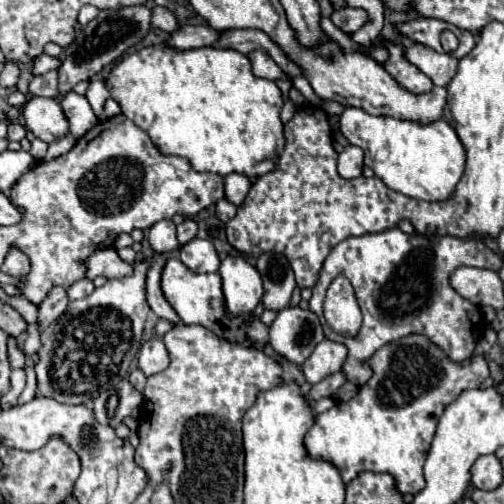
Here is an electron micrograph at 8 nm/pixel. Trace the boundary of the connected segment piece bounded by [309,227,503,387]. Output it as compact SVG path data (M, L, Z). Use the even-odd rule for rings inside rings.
M399 227L381 233L349 237L331 249L321 269L319 283L313 287L309 309L319 317L325 329L325 337L331 341L339 341L347 347L347 359L343 363L343 373L347 381L355 383L357 387L363 387L373 375L371 367L365 361L379 347L411 333L425 335L433 345L441 347L441 351L453 363L463 361L473 353L483 315L477 305L463 299L449 285L449 273L455 271L459 265L499 271L503 261L479 239L463 239L463 241L457 237L429 239L423 235L407 235ZM337 275L343 275L351 281L359 307L367 311L377 323L387 327L387 339L385 335L359 335L359 339L335 339L335 333L327 327L321 310L325 291Z

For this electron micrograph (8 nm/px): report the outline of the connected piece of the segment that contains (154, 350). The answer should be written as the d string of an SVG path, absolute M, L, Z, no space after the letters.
M157 337L145 341L139 351L139 369L147 377L151 377L155 373L161 373L167 365L169 365L169 357L167 357L167 349L163 341Z

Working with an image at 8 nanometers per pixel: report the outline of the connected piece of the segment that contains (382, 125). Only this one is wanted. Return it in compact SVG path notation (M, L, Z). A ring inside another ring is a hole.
M343 107L339 130L351 145L365 151L365 165L393 191L413 199L445 201L451 197L465 169L465 149L445 119L433 123L405 121L389 115L369 115L359 107Z

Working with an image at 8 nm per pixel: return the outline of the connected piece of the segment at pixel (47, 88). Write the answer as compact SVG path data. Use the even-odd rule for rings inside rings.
M49 71L49 73L43 73L43 75L35 75L29 83L29 91L33 95L39 95L39 97L57 97L59 95L59 87L53 85L57 83L57 73L55 71Z

